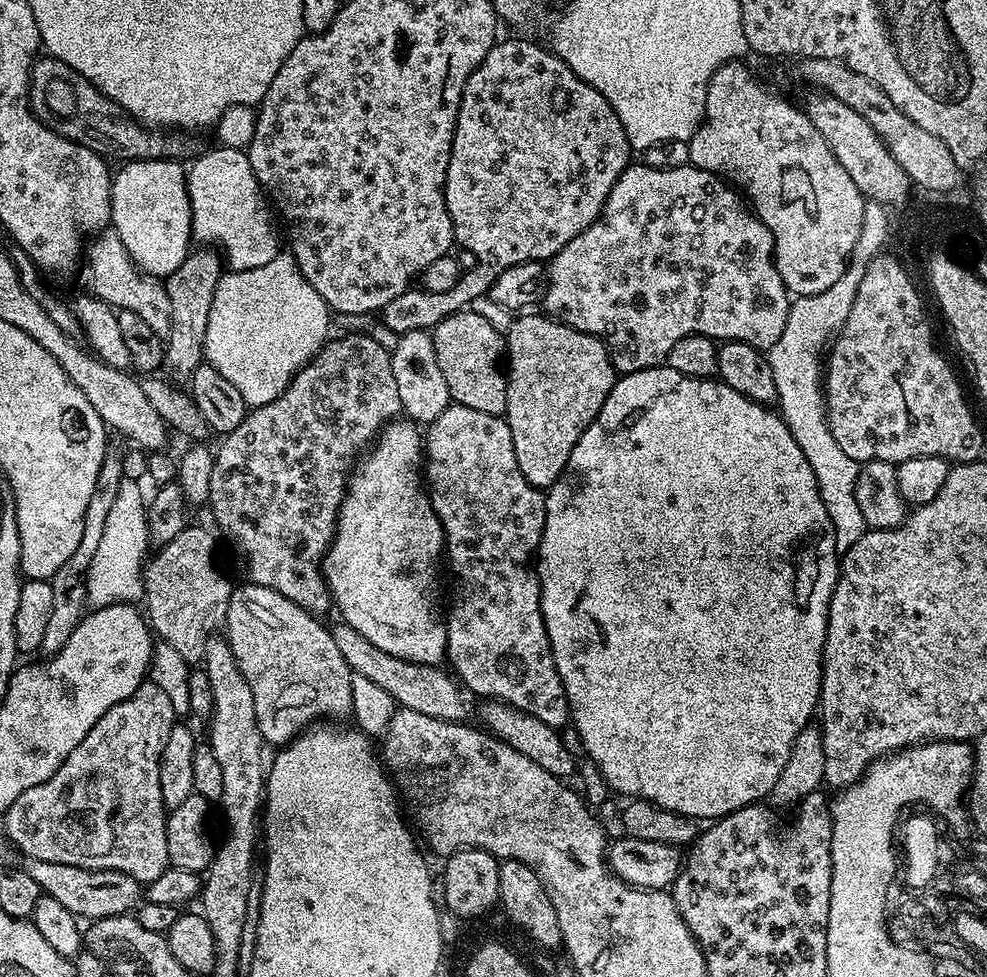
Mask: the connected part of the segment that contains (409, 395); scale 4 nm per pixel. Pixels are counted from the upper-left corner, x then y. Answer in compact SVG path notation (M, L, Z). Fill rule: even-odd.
M427 331L408 332L397 339L396 345L391 345L392 365L394 366L394 382L398 386L398 398L403 415L409 421L420 426L427 426L446 410L448 405L453 403L450 390L446 386L446 377L442 375L442 370L438 367L438 354L434 354L434 342Z

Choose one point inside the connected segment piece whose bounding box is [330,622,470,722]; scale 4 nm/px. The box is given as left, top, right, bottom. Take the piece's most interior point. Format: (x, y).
(424, 687)

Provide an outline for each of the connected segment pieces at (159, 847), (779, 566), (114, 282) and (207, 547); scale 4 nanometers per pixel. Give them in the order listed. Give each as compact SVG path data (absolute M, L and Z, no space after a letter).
M151 682L141 684L137 692L130 694L130 698L118 702L118 706L110 706L110 710L106 710L106 714L102 714L102 718L98 718L98 722L94 722L94 730L90 730L90 734L86 734L86 738L82 738L82 742L78 742L77 748L68 755L66 762L62 762L62 766L58 766L56 773L50 778L46 778L46 782L26 790L26 794L18 794L18 798L8 807L8 811L3 813L4 828L2 828L2 832L8 837L11 847L24 856L42 858L42 862L62 862L66 866L75 868L114 870L122 874L130 874L135 880L141 882L158 878L158 874L162 874L170 866L166 846L168 818L162 802L162 786L158 782L160 755L162 746L166 746L166 738L170 738L170 730L177 722L178 713L174 710L174 706L170 706L170 698L166 698L166 693L158 690L158 686Z
M667 366L644 368L641 372L621 375L610 390L594 422L590 422L582 438L578 438L574 450L570 450L570 462L566 462L560 477L552 483L551 488L547 489L544 501L546 522L539 549L534 557L536 575L540 577L540 605L544 615L544 625L546 634L550 638L550 650L554 654L554 666L558 670L558 678L562 678L564 683L571 727L576 727L581 746L588 751L589 758L600 767L605 782L614 791L621 792L624 798L639 797L666 810L686 814L697 822L715 822L721 816L728 816L734 810L745 808L747 804L763 801L771 793L774 782L778 782L778 774L782 774L782 766L786 766L790 758L794 738L798 738L798 734L802 734L802 730L809 727L817 715L820 687L824 681L824 643L828 625L828 603L834 594L836 580L840 577L840 556L836 546L834 526L830 522L830 514L826 514L826 505L822 502L822 494L818 490L814 470L810 470L810 462L806 462L806 454L802 454L798 442L794 442L794 434L790 434L779 411L742 395L719 379L695 380L686 374L678 374L678 370Z
M104 230L91 237L86 248L86 263L83 268L84 280L88 283L87 291L91 295L104 300L116 310L130 310L130 314L146 318L146 323L150 325L150 330L154 330L154 334L158 334L161 338L168 337L170 294L166 294L163 283L157 277L146 276L136 267L126 246L122 246L122 238L118 238L116 232Z
M189 526L182 530L182 534L178 534L178 538L159 545L151 553L150 559L142 572L144 577L143 603L148 604L146 619L153 633L163 643L174 646L174 650L178 650L178 654L182 654L182 658L189 666L199 665L203 661L204 651L209 640L213 639L224 627L228 603L232 601L233 581L228 581L216 569L215 560L215 538L204 528Z

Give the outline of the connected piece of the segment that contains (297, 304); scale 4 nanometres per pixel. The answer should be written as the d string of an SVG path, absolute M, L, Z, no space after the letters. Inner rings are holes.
M290 254L276 256L274 262L266 262L266 266L254 270L229 271L221 275L214 290L214 306L210 306L210 322L206 322L204 354L207 363L238 390L249 409L266 405L282 395L296 372L324 347L330 336L328 316L328 303L310 282L306 282Z

